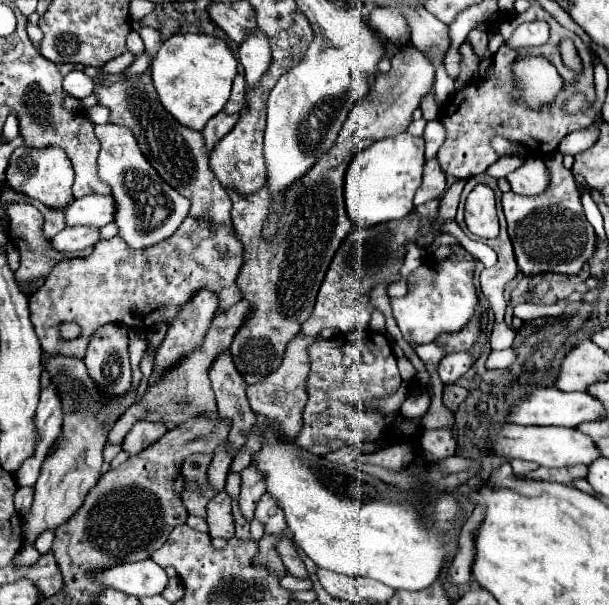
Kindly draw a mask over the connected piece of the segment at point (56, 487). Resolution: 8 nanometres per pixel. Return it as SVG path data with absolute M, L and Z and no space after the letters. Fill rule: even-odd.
M49 355L45 359L45 367L51 375L51 383L59 389L59 395L63 397L63 439L59 443L59 449L55 449L55 453L49 455L41 467L41 475L35 483L33 505L29 513L23 515L23 545L33 545L43 531L61 527L77 513L77 509L85 501L85 495L101 475L107 431L113 427L115 419L127 409L127 405L135 401L135 393L123 395L115 401L107 401L93 417L91 411L99 405L101 397L99 393L95 393L95 385L91 385L91 377L83 361L63 355Z

